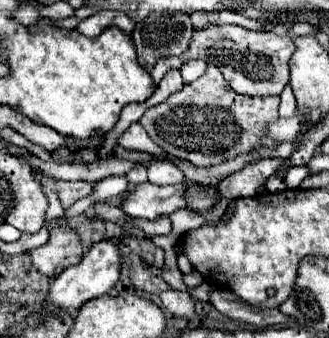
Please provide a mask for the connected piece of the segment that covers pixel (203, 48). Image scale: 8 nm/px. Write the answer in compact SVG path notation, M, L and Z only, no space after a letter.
M211 23L203 31L195 31L189 43L189 51L179 57L161 59L153 71L151 79L155 87L159 85L161 77L169 69L179 69L181 63L189 59L203 59L207 63L215 63L229 87L243 95L281 95L283 87L289 83L289 53L295 51L295 43L291 37L281 37L275 33L257 33L237 25L215 25Z

